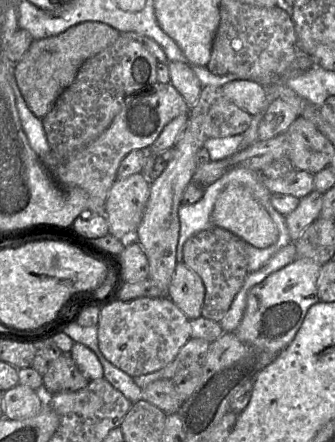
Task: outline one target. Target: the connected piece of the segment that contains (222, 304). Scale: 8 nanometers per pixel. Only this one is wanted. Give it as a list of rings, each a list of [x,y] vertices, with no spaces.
[[[212,226],[191,236],[183,245],[182,262],[199,275],[204,287],[205,297],[201,316],[216,322],[220,322],[229,310],[235,296],[242,288],[249,274],[248,255],[246,253],[246,242],[218,226]]]

